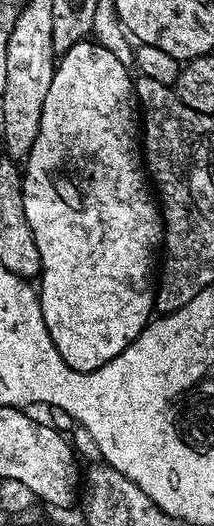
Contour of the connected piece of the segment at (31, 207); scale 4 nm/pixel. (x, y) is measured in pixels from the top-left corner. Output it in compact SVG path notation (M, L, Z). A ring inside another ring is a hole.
M84 39L77 42L73 47L69 47L69 51L62 54L58 58L55 66L55 74L53 75L53 83L49 83L49 95L45 95L45 111L41 111L41 127L37 139L33 143L31 153L25 158L25 168L23 169L23 198L25 199L25 219L29 219L29 227L33 231L33 239L37 243L37 251L41 251L41 280L37 285L39 294L39 306L43 312L45 319L45 327L49 331L49 335L53 339L55 349L61 355L61 359L65 359L65 363L71 369L76 369L82 373L92 373L97 367L101 367L105 363L109 363L117 355L121 355L125 351L125 347L132 345L141 335L141 331L152 320L153 310L155 309L155 290L153 284L153 273L151 277L151 264L156 264L157 254L160 252L163 244L163 214L161 206L157 200L156 194L153 192L152 182L149 180L149 174L145 168L143 154L141 152L141 125L137 120L137 102L133 92L133 73L125 64L121 63L121 59L117 59L117 55L112 55L109 51L105 51L105 47L96 45L94 40Z

